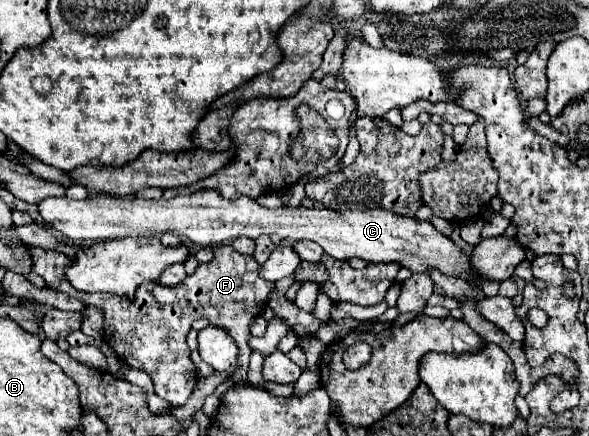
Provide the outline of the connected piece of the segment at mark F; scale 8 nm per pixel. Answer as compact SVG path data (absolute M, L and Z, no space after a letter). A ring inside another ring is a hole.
M28 246L32 258L32 272L42 276L48 286L54 290L66 292L72 298L78 298L86 306L96 306L104 312L104 340L106 344L118 354L118 358L128 364L130 368L144 370L152 382L154 392L164 398L166 402L174 404L176 408L186 404L188 396L192 394L198 374L190 360L190 348L186 344L186 334L192 330L192 322L198 318L208 318L216 322L228 332L232 332L234 342L238 344L238 372L232 380L248 382L248 362L250 362L250 324L252 320L266 308L268 296L274 290L274 284L262 280L258 276L260 264L254 256L238 254L232 246L218 246L214 248L214 260L200 264L192 276L182 280L178 286L162 286L158 282L140 284L134 296L110 296L110 294L86 294L74 292L74 288L66 282L66 268L70 266L70 258L54 248L34 248Z

